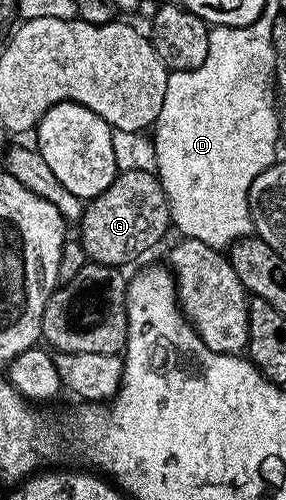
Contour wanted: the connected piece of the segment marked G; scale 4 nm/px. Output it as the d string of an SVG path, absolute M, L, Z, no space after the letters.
M125 171L116 174L113 184L105 188L84 205L83 217L78 223L78 241L83 243L85 252L91 262L100 262L106 266L126 267L126 262L142 256L146 250L151 250L172 229L171 209L165 196L165 188L159 183L158 177L149 171Z

